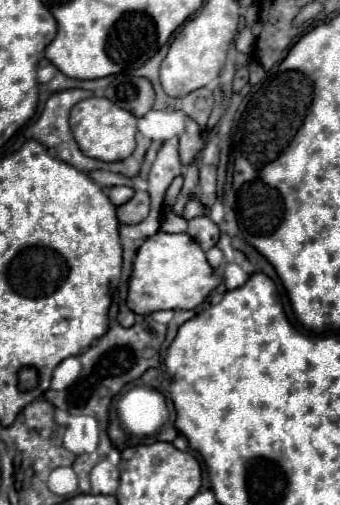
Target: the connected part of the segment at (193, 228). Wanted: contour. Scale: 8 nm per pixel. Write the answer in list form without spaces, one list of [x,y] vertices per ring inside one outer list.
[[[199,215],[191,219],[187,233],[199,243],[203,251],[209,251],[219,241],[219,227],[207,215]]]

